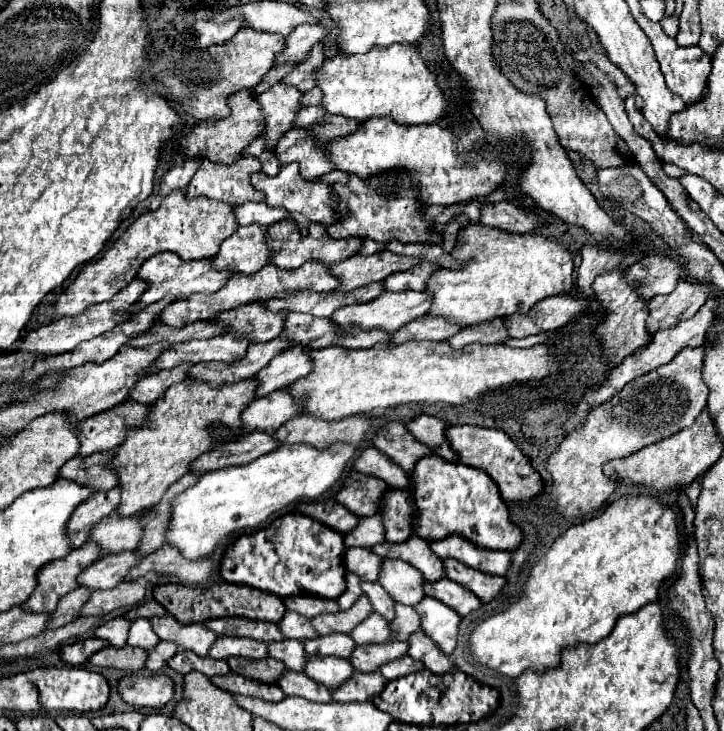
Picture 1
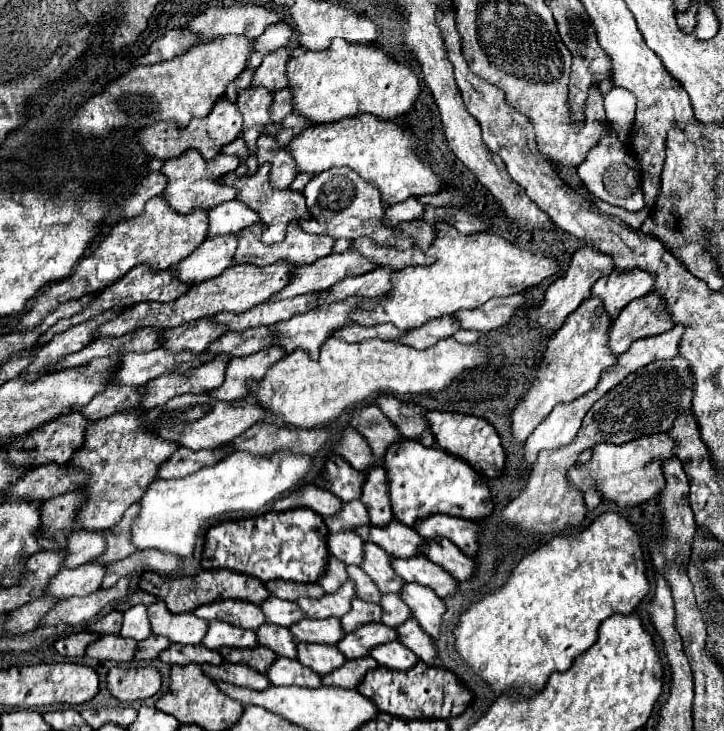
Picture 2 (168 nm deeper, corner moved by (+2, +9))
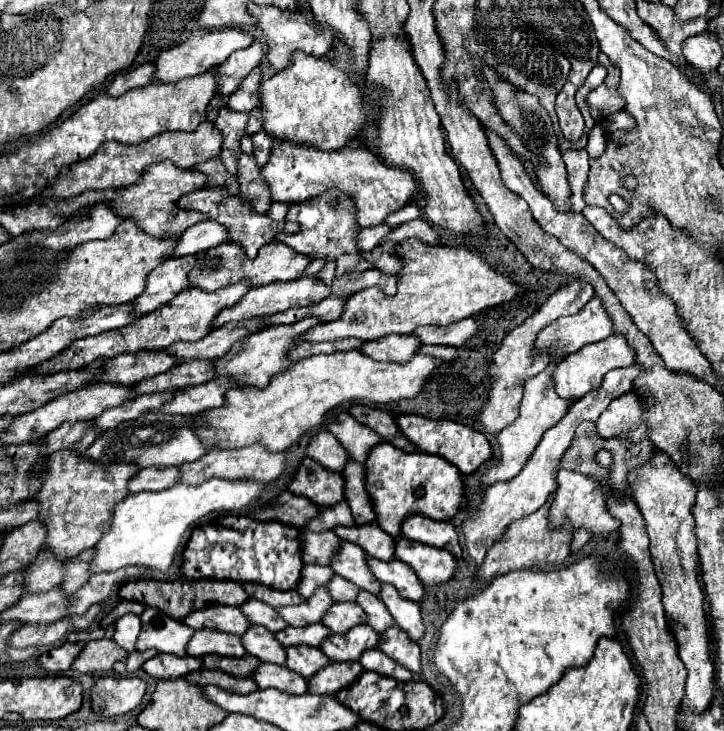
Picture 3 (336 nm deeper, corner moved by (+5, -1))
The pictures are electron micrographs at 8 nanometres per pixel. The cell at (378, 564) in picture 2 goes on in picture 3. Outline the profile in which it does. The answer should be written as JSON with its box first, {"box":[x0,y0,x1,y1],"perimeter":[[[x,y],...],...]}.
{"box":[331,542,381,594],"perimeter":[[[343,542],[343,550],[339,550],[339,558],[335,558],[335,562],[331,562],[331,570],[337,576],[343,576],[345,580],[353,582],[361,590],[379,594],[381,584],[371,574],[365,558],[367,558],[367,554],[359,546],[355,546],[351,542]]]}

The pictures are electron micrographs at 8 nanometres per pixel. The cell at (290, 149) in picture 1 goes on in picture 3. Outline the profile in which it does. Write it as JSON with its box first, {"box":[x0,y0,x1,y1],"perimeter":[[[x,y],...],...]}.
{"box":[237,154,271,214],"perimeter":[[[241,154],[237,162],[237,182],[239,182],[239,196],[251,198],[251,206],[255,206],[255,212],[263,214],[271,206],[269,188],[263,182],[263,176],[259,176],[259,168],[255,166],[253,154]]]}

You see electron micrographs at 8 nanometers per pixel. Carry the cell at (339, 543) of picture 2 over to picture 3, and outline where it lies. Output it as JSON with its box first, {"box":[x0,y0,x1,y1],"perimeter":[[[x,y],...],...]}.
{"box":[299,528,341,564],"perimeter":[[[303,528],[299,534],[299,540],[303,542],[303,562],[305,564],[329,564],[341,544],[341,540],[331,530],[323,534],[315,534]]]}

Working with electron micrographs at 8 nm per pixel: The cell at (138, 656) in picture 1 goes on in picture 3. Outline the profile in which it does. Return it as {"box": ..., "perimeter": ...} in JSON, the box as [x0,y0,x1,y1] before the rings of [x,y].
{"box":[71,638,127,674],"perimeter":[[[103,638],[103,640],[87,642],[85,648],[81,650],[79,658],[75,658],[71,668],[77,672],[83,672],[83,674],[109,672],[115,662],[125,660],[125,658],[127,658],[127,650],[123,650],[119,644],[115,644],[115,640]]]}

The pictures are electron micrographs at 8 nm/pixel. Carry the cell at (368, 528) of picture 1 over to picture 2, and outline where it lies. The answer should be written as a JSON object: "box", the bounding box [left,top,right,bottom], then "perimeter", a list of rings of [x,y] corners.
{"box":[324,500,370,534],"perimeter":[[[360,500],[342,504],[342,510],[336,516],[326,518],[324,522],[332,534],[344,532],[344,530],[356,530],[358,526],[370,524],[370,520],[366,516],[366,506]]]}

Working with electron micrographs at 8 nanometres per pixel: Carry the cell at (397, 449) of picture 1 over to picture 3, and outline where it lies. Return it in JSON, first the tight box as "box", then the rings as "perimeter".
{"box":[327,412,381,462],"perimeter":[[[339,412],[335,420],[327,424],[327,430],[341,442],[341,446],[347,450],[349,458],[355,462],[365,462],[367,452],[371,446],[379,444],[381,438],[371,428],[361,426],[349,412]]]}

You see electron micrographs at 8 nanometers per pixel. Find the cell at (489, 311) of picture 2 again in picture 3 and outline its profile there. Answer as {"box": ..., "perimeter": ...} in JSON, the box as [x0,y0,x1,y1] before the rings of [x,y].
{"box":[415,316,481,346],"perimeter":[[[481,316],[465,318],[453,322],[451,326],[419,326],[415,336],[419,336],[421,344],[443,344],[443,346],[461,346],[479,330]]]}

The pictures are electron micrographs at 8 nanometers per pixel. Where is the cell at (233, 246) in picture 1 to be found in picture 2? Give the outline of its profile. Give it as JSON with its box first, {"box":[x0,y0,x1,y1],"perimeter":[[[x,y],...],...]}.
{"box":[174,234,238,282],"perimeter":[[[238,234],[212,236],[206,238],[188,258],[180,264],[174,264],[180,272],[180,278],[186,282],[202,282],[218,276],[220,272],[234,266],[234,248],[238,246]]]}

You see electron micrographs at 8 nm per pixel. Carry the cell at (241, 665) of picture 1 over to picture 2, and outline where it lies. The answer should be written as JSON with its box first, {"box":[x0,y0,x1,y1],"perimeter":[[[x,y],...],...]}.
{"box":[218,646,276,672],"perimeter":[[[256,646],[256,648],[220,648],[218,650],[226,662],[234,664],[246,664],[258,672],[266,672],[270,664],[274,664],[276,654],[266,648],[266,646]]]}

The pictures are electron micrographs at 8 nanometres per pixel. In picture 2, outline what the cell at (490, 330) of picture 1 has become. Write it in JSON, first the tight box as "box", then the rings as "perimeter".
{"box":[400,316,458,350],"perimeter":[[[442,316],[438,320],[430,320],[424,326],[420,326],[418,330],[410,330],[408,334],[404,334],[400,338],[402,344],[414,346],[418,350],[434,346],[438,340],[452,336],[454,332],[458,332],[458,320],[454,320],[454,316]]]}

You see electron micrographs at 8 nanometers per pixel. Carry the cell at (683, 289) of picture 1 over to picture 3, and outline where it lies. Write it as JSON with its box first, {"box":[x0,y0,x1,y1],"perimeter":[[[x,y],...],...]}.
{"box":[553,336,635,402],"perimeter":[[[609,336],[607,340],[601,340],[601,342],[593,342],[593,344],[587,344],[583,346],[579,352],[567,356],[559,366],[557,370],[553,372],[553,382],[555,382],[555,390],[561,398],[565,398],[567,402],[577,402],[577,398],[583,398],[587,392],[595,390],[601,386],[603,382],[603,376],[609,372],[609,370],[615,370],[615,368],[627,368],[635,362],[635,354],[633,354],[633,348],[627,344],[627,340],[623,336]]]}

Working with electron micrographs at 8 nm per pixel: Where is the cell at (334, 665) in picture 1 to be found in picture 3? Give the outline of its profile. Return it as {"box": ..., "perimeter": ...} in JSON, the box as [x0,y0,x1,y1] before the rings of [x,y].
{"box":[285,646,329,678],"perimeter":[[[291,646],[291,648],[285,648],[285,654],[287,654],[285,666],[301,674],[303,678],[311,678],[317,670],[329,664],[329,658],[323,656],[319,648],[313,648],[313,646]]]}

